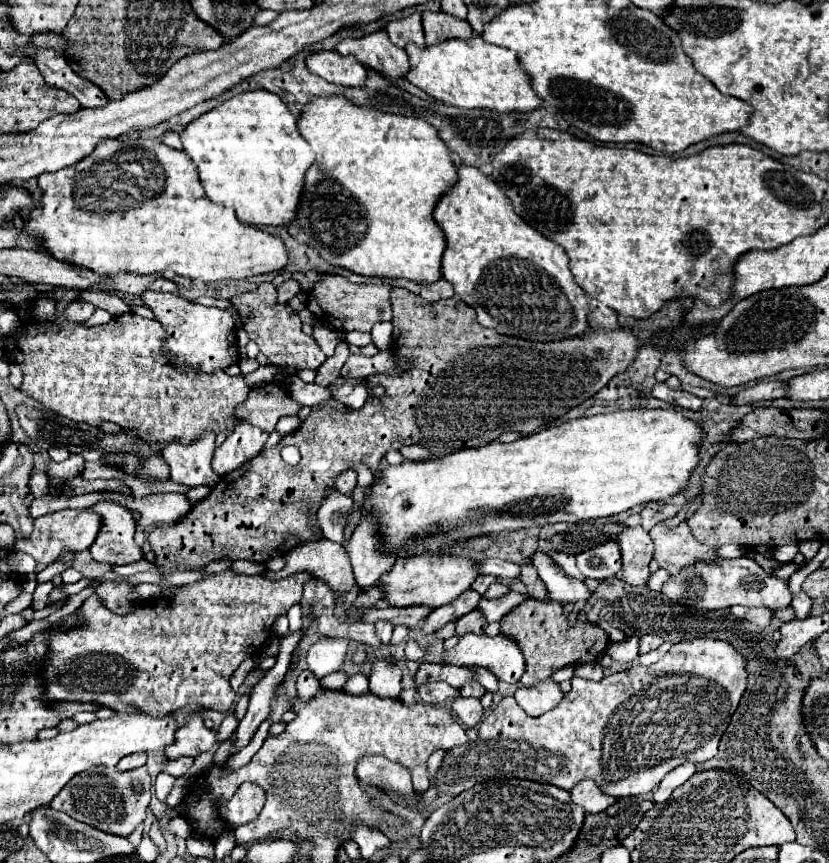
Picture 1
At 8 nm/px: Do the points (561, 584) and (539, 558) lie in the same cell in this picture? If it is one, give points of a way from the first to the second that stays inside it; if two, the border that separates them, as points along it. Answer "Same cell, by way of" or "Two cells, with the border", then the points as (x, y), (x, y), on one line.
Same cell, by way of (548, 573)

